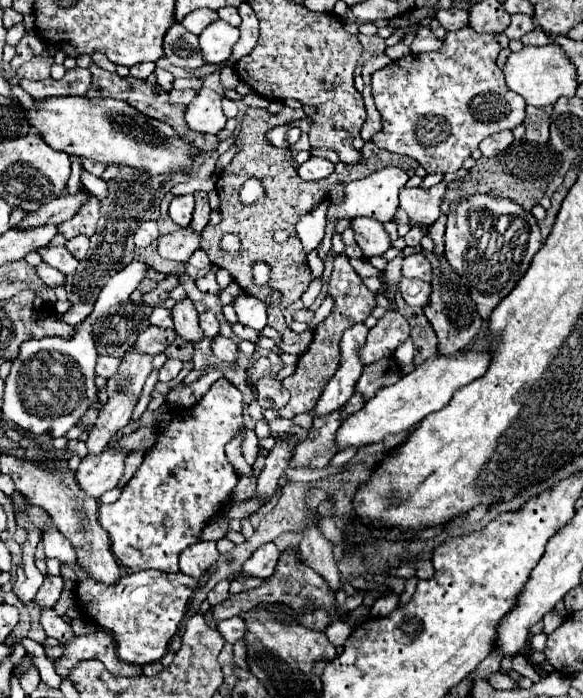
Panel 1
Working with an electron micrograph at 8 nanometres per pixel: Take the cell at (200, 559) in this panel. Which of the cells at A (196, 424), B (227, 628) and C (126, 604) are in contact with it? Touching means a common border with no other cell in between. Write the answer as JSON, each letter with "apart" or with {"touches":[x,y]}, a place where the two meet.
{"A":{"touches":[182,551]},"B":"apart","C":{"touches":[188,575]}}

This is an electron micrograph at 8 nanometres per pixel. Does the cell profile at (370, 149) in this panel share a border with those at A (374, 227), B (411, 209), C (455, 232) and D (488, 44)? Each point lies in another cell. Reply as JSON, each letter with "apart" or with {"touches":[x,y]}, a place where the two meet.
{"A":"apart","B":"apart","C":"apart","D":{"touches":[395,152]}}

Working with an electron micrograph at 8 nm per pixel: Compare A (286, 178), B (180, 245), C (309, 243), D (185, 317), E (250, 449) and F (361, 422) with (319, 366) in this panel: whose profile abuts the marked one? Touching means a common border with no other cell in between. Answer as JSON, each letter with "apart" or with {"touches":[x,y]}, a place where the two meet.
{"A":{"touches":[308,345]},"B":"apart","C":"apart","D":"apart","E":"apart","F":"apart"}

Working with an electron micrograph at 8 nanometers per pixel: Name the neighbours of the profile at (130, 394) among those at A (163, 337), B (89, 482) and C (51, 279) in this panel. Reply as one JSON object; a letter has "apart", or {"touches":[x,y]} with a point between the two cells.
{"A":{"touches":[141,354]},"B":{"touches":[98,453]},"C":"apart"}

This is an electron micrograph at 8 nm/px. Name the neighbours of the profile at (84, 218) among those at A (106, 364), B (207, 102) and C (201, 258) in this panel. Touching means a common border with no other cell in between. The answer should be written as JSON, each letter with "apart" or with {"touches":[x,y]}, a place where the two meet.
{"A":"apart","B":"apart","C":"apart"}

